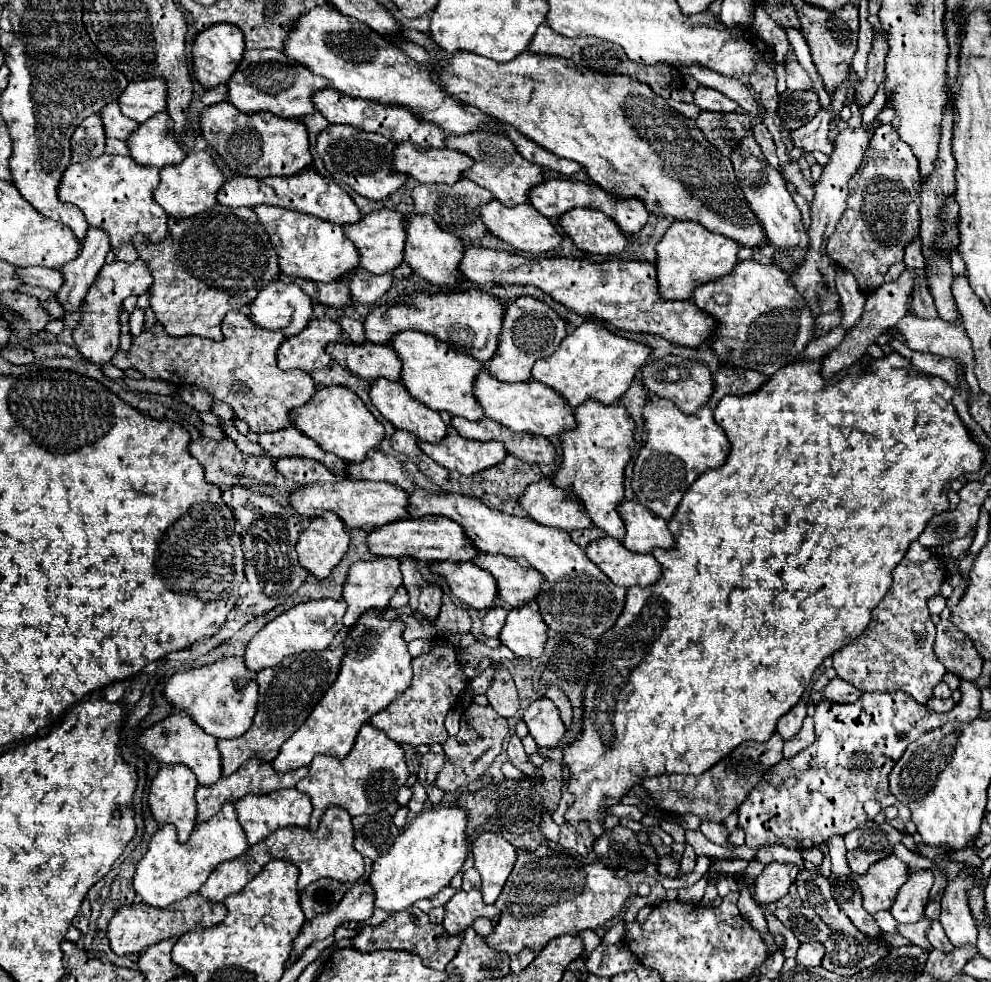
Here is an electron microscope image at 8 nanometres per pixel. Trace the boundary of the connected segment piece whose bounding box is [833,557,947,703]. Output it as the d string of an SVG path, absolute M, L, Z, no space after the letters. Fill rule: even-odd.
M935 557L925 563L903 559L893 569L893 585L875 607L867 631L833 655L837 675L853 687L859 687L861 693L905 691L917 703L933 697L933 687L945 675L945 667L933 655L935 625L929 617L927 601L933 593L939 593L945 573L943 561Z

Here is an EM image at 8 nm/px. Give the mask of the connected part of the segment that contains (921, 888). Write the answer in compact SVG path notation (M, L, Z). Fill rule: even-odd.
M919 869L919 871L913 871L909 879L903 883L891 907L891 915L899 921L899 925L917 923L923 919L923 909L929 901L933 879L935 879L933 871Z

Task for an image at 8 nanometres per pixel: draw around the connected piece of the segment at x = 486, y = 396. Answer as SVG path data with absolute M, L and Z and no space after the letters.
M485 367L473 385L473 395L477 403L481 405L485 417L499 421L501 425L509 427L515 433L533 433L533 435L559 435L565 429L575 427L575 419L571 413L571 407L565 403L563 397L559 397L551 387L537 383L537 381L527 381L527 383L501 383L495 377L491 377L489 369Z

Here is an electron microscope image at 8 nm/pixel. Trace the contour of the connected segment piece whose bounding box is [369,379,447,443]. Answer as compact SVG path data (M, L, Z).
M379 379L371 383L369 389L369 397L371 403L379 409L379 413L395 427L395 429L403 429L409 433L415 433L417 439L427 441L427 443L439 443L445 435L447 435L447 425L441 421L439 413L431 411L429 407L425 407L421 401L413 399L407 389L403 387L403 383L399 381L389 381L389 379Z

